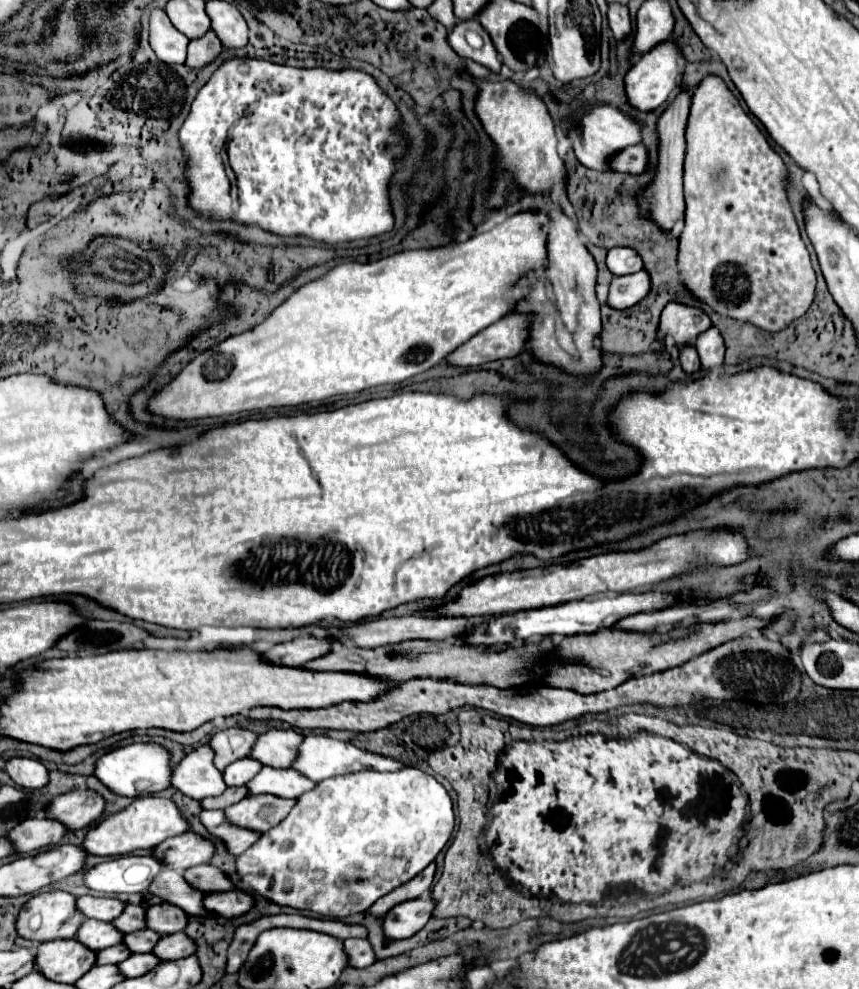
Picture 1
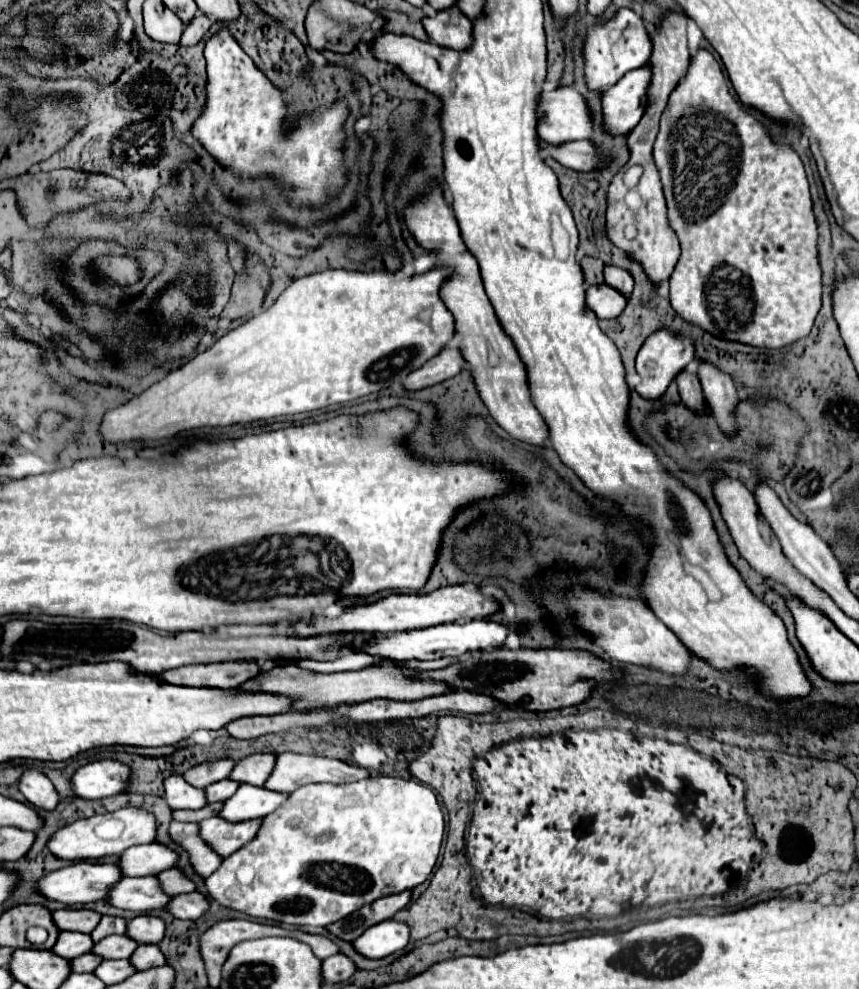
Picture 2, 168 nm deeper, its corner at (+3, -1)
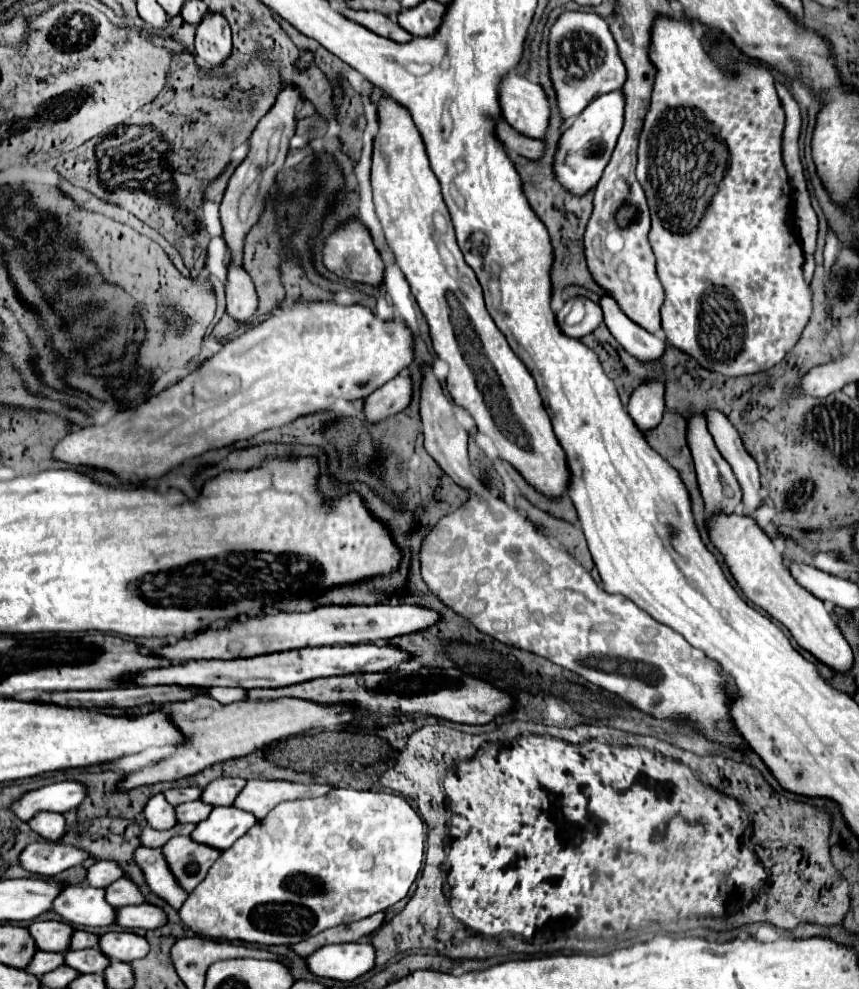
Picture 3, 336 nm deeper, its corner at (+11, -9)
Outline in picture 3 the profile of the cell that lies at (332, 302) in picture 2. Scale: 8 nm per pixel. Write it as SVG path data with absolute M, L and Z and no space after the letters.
M298 299L298 301L294 301L294 305L288 311L284 311L280 315L272 315L266 321L262 321L258 325L252 325L240 337L236 337L232 341L226 341L222 345L222 349L214 357L202 361L202 365L196 371L186 375L176 385L164 389L162 393L150 397L148 401L136 405L136 409L128 409L128 411L118 413L106 425L88 425L88 427L74 429L70 435L66 435L62 441L58 441L58 445L54 447L54 457L60 459L60 461L66 461L66 463L72 463L72 465L92 465L92 467L110 469L110 471L118 473L120 477L124 477L124 479L128 479L132 473L136 473L140 479L146 479L146 477L156 479L156 477L162 477L164 473L168 473L170 469L182 465L184 461L188 461L188 459L192 459L196 455L206 453L208 449L220 449L220 447L232 445L236 441L248 439L248 437L252 437L252 435L256 435L260 431L266 431L266 429L272 429L272 427L280 427L280 425L288 425L288 423L292 423L292 421L296 421L296 419L300 419L304 415L330 409L336 403L336 399L346 399L346 401L366 399L372 391L376 391L378 387L382 387L384 383L394 379L400 371L408 369L412 365L412 361L414 361L414 339L412 339L410 327L404 321L380 319L368 307L362 307L362 305L340 305L340 303L322 303L322 301Z

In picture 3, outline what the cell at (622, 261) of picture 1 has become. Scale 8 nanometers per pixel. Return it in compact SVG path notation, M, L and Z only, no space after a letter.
M602 295L600 307L604 311L604 323L608 325L610 333L616 337L616 341L636 359L640 361L656 361L664 353L666 343L658 339L656 335L642 331L638 323L628 319L624 311L620 311L618 303L610 299L610 295Z

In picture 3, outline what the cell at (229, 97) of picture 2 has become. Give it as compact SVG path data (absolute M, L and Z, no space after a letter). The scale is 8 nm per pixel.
M206 13L196 27L196 57L204 59L210 67L222 67L232 55L230 25L218 13Z

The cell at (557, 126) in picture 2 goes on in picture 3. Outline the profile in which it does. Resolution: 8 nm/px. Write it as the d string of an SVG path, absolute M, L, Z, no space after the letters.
M510 73L500 85L500 107L506 121L522 135L542 139L550 125L550 101L546 91L526 77Z

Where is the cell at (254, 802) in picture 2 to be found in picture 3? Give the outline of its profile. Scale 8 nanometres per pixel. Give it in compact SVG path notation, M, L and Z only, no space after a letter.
M214 807L208 819L196 825L192 831L192 839L198 843L206 843L216 849L228 849L236 839L240 839L248 829L256 823L254 815L248 811L238 811L238 807Z

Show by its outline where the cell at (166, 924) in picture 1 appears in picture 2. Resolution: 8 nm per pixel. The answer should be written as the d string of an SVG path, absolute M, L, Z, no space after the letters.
M138 915L126 923L126 935L140 945L142 943L144 945L160 943L164 931L166 931L166 927L164 927L162 919L152 917L152 915Z

